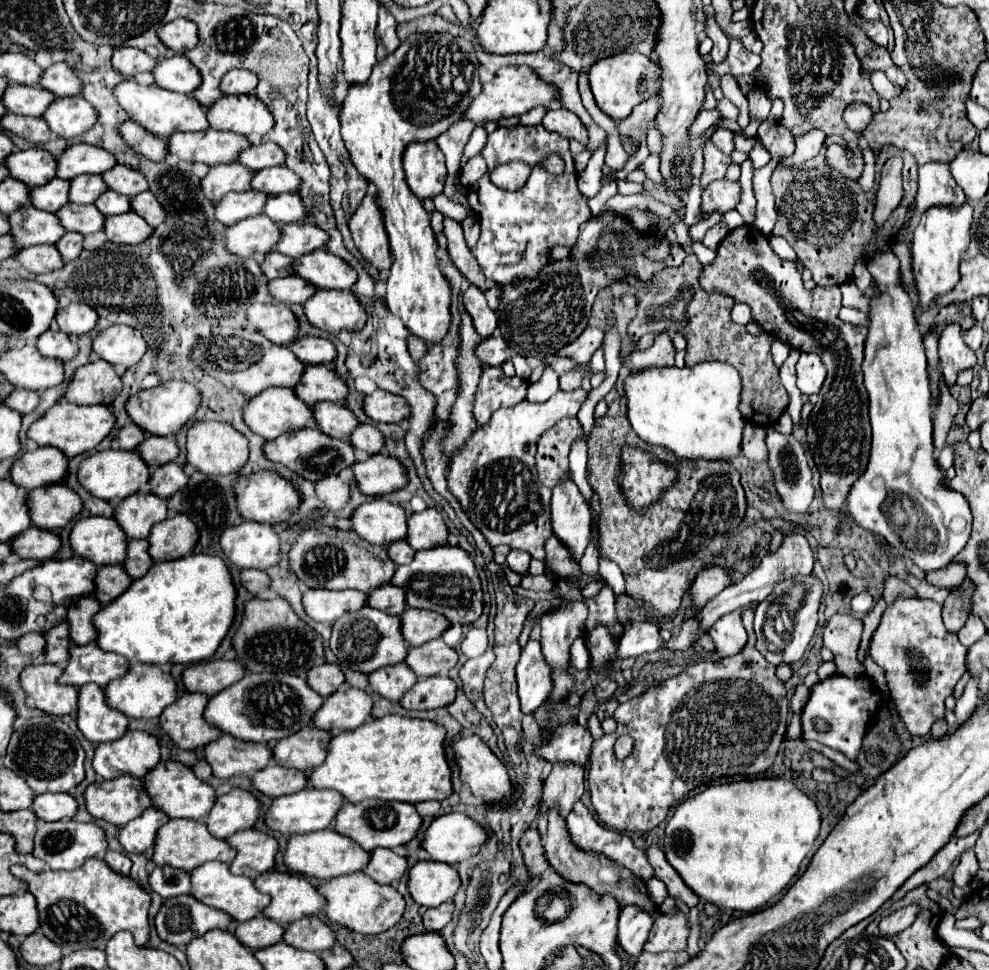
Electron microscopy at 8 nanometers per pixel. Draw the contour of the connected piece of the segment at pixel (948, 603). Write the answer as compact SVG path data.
M967 578L959 584L959 588L967 588L967 592L963 592L963 596L947 596L943 602L943 622L949 632L959 632L969 618L967 596L971 596L971 584L967 584Z

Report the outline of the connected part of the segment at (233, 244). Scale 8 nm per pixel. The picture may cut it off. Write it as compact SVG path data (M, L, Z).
M257 214L227 228L225 248L241 258L253 256L263 260L263 256L267 256L267 252L271 252L279 242L279 232L279 224L275 224L269 216Z

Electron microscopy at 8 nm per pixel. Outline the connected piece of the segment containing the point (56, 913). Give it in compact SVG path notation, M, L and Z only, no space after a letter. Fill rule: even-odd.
M89 858L79 870L71 872L55 872L51 868L31 872L29 868L23 868L23 864L11 866L11 872L19 880L29 882L29 892L37 898L41 930L49 940L59 944L63 952L79 948L103 950L107 940L119 930L129 930L137 946L149 942L151 896L137 880L111 870L105 860Z

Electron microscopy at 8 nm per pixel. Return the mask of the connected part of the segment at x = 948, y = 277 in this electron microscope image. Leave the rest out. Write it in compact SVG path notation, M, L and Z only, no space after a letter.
M965 202L959 208L929 208L919 216L913 230L911 254L913 254L913 276L917 286L919 308L935 302L939 294L949 292L959 280L959 260L969 246L969 228L973 220L973 208Z

